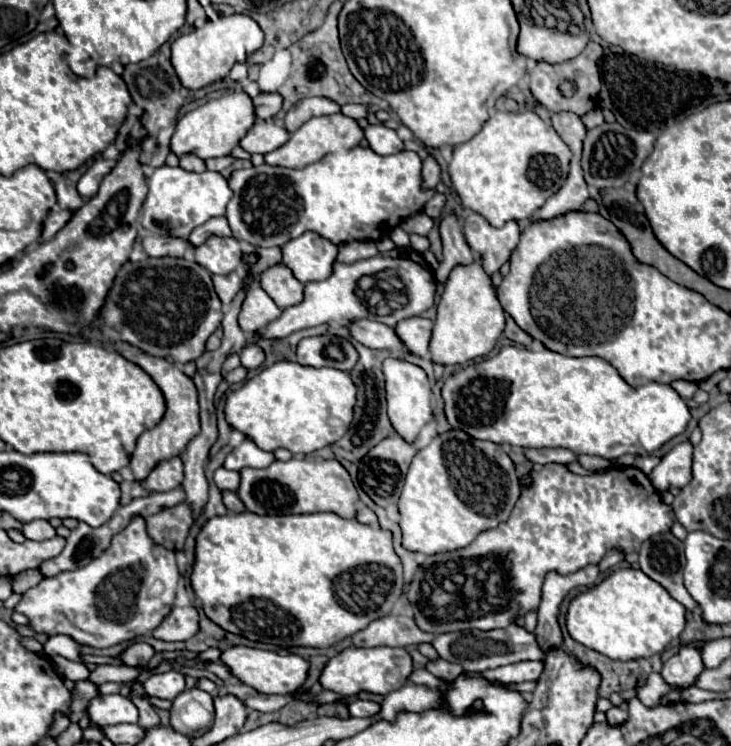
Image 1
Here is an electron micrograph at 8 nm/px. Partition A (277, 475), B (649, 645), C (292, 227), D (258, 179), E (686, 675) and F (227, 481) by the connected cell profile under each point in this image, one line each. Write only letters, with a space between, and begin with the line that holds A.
A
B
C D
E
F

